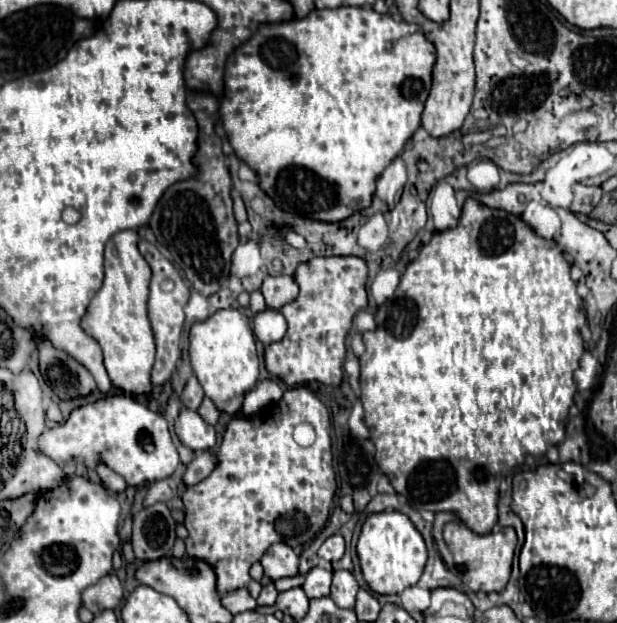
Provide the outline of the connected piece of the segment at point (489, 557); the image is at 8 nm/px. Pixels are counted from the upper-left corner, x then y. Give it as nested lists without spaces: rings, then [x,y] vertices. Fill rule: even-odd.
[[[436,513],[434,531],[432,533],[434,533],[434,541],[438,545],[438,551],[440,551],[442,559],[444,559],[444,563],[450,569],[456,569],[454,561],[460,567],[464,567],[464,571],[458,571],[462,585],[464,585],[464,575],[466,575],[466,585],[474,593],[478,593],[478,591],[482,591],[482,593],[498,591],[500,593],[506,587],[506,583],[510,579],[510,569],[512,569],[512,559],[514,559],[514,547],[516,547],[516,533],[514,533],[514,529],[512,529],[512,541],[504,533],[500,533],[500,531],[498,533],[488,533],[488,535],[476,535],[462,521],[456,521],[454,513]],[[442,527],[444,527],[444,539],[442,539]]]

